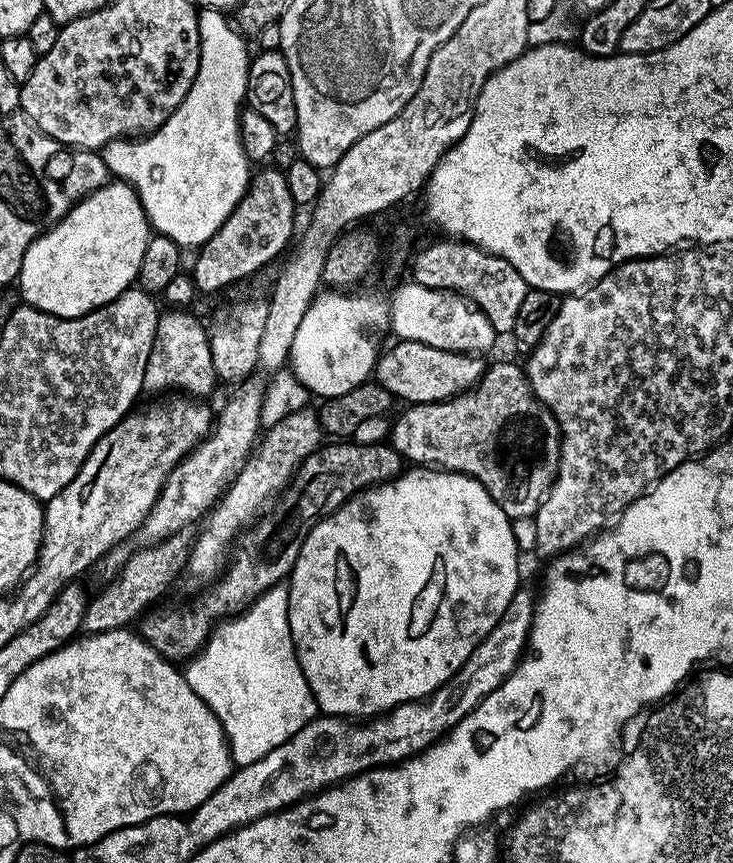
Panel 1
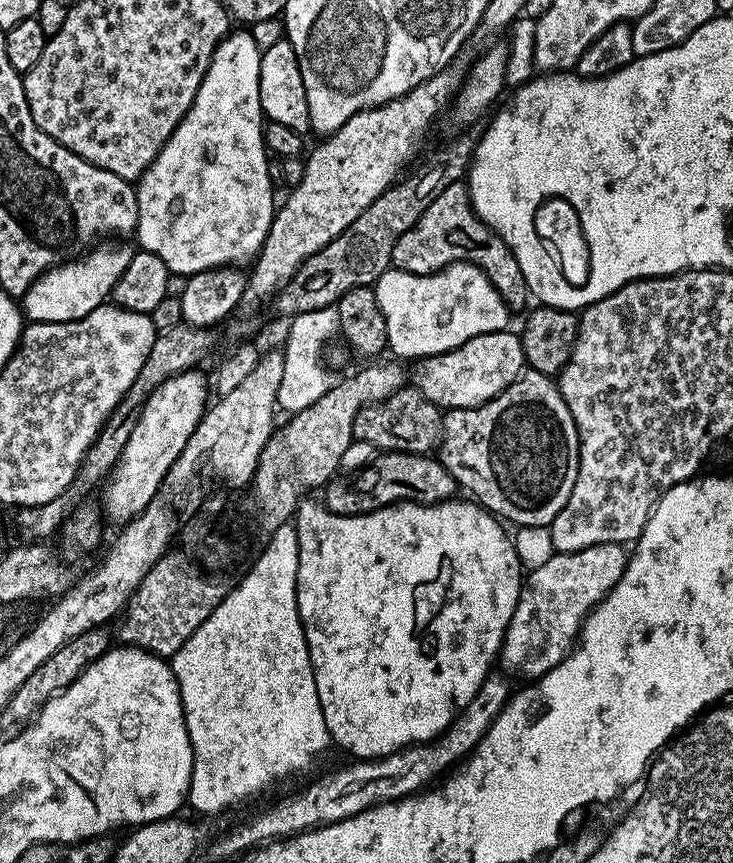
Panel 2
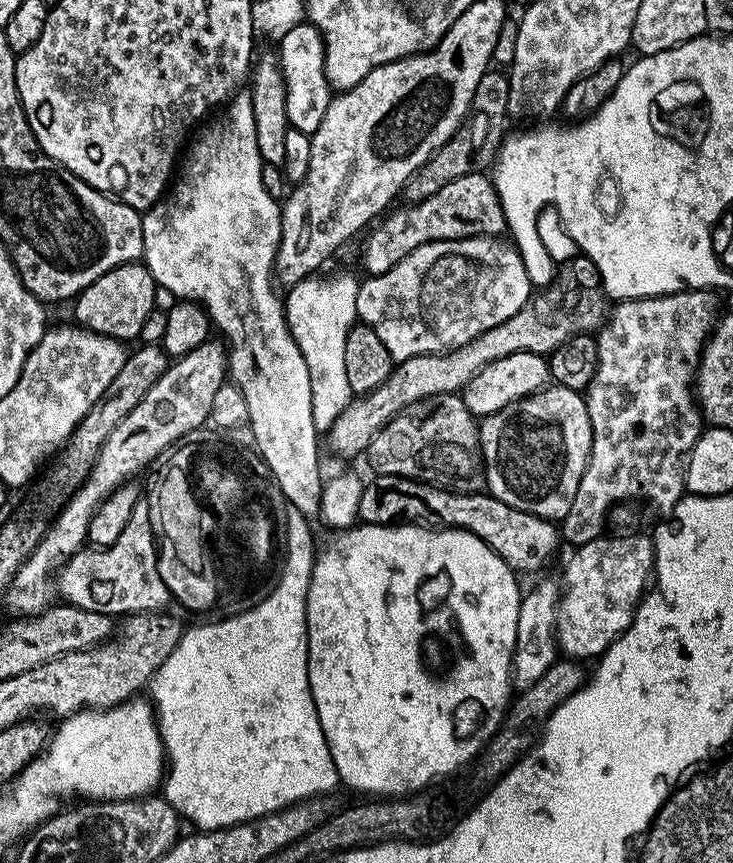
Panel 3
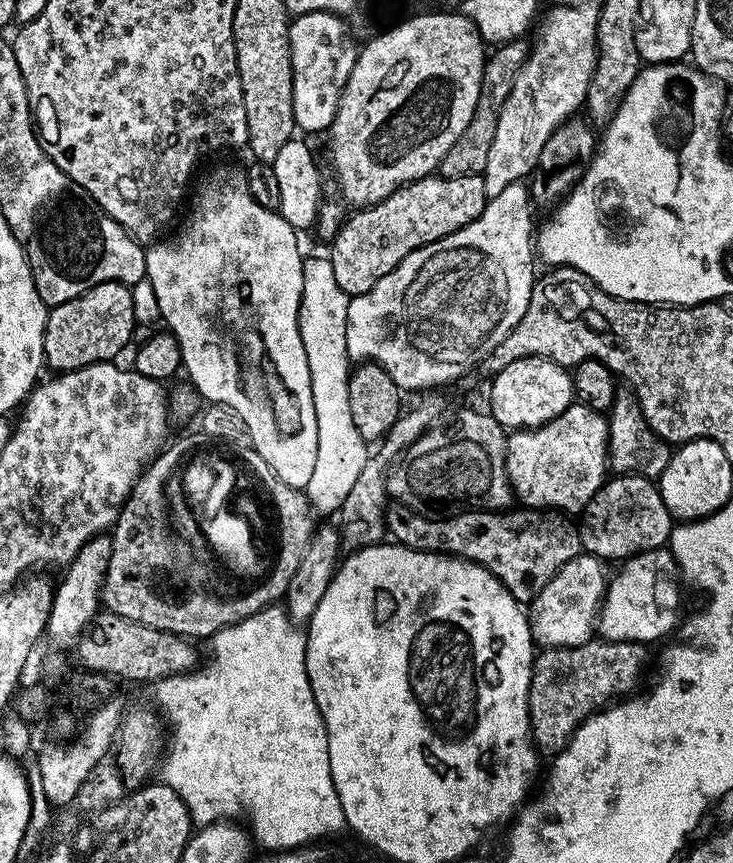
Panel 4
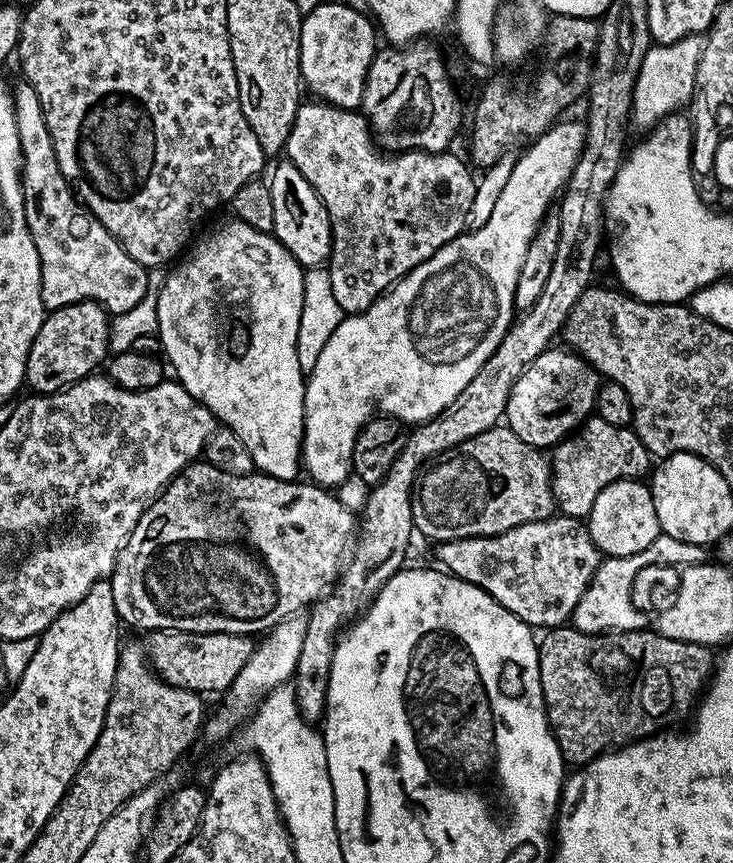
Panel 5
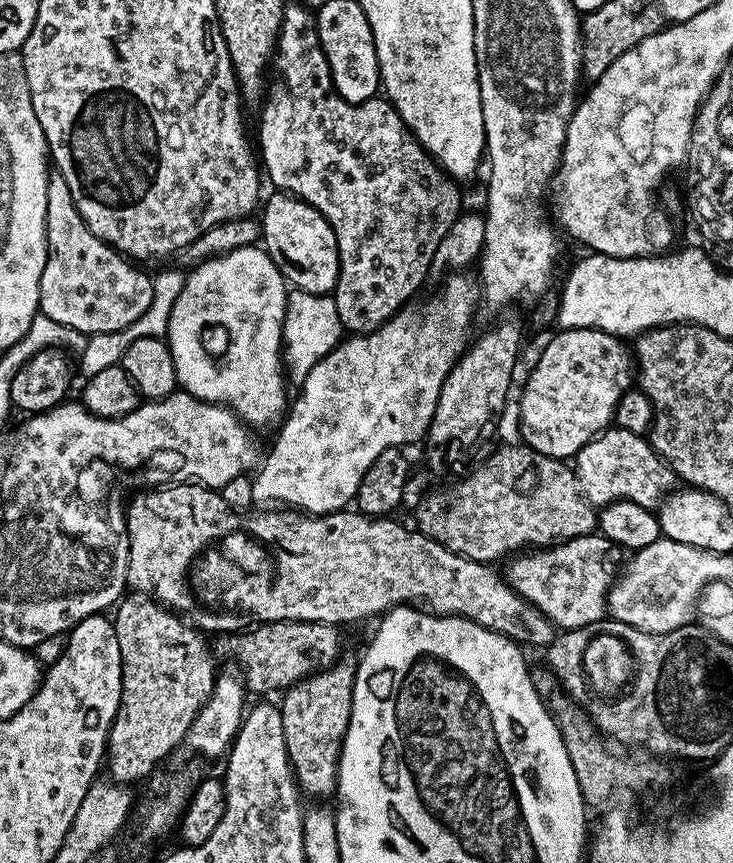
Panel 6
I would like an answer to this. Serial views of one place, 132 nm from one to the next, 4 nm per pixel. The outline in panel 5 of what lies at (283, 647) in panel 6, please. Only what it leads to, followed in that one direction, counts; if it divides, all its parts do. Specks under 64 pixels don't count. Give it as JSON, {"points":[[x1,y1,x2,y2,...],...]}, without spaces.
{"points":[[173,628,152,630,143,637,148,663,166,683,191,692,223,694,238,678,242,666,252,656,254,640,251,635,239,636,225,632,183,632]]}

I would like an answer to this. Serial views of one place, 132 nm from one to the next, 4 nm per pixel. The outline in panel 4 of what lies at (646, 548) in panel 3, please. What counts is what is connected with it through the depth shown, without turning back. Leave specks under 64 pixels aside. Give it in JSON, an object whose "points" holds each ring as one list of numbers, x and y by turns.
{"points":[[667,547,650,548,629,556,619,566,620,572,612,572,608,587,604,590,604,602,600,606,598,632,605,640,618,642,634,642,635,644,651,645,651,640,663,641,667,632,675,633,681,623,680,616,680,584,676,560]]}

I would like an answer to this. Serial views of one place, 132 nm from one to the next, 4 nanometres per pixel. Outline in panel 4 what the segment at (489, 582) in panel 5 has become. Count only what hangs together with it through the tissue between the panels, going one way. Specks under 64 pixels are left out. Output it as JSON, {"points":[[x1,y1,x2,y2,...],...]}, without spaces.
{"points":[[395,502,387,505,384,513,384,526,387,535,391,537,397,544,403,544,406,548,413,548,419,552,438,552,445,556,458,556,462,560,473,560,475,564,482,565,486,570,490,570,490,574,494,574,494,578,498,578,502,582,502,586,506,586,506,590,510,590,510,594,516,600,521,602,531,602,535,600,536,595,542,590,542,586,546,586,546,582,550,582,550,578,554,578,554,574,558,574,558,570,562,566,566,566,566,562,570,562,570,558,581,555,582,545,580,543,580,529,574,523,571,524,569,517,564,514,553,514,548,510,519,510,520,512,512,512,513,510,501,510,498,512,474,512,471,510,460,510,455,514,445,515,443,518,433,518,432,516,423,516,414,510,410,510,404,504]]}

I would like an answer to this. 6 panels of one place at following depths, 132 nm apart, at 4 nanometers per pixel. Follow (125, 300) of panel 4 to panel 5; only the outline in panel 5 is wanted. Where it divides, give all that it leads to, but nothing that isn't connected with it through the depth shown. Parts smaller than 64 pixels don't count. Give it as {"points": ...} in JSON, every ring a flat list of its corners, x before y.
{"points":[[83,300,77,304,67,304,61,308,53,308,47,313,30,346,30,354,26,358,24,384,33,393,47,394,61,392,79,380,93,375,96,368,105,363,109,355,108,331,110,316,104,305,95,300]]}

